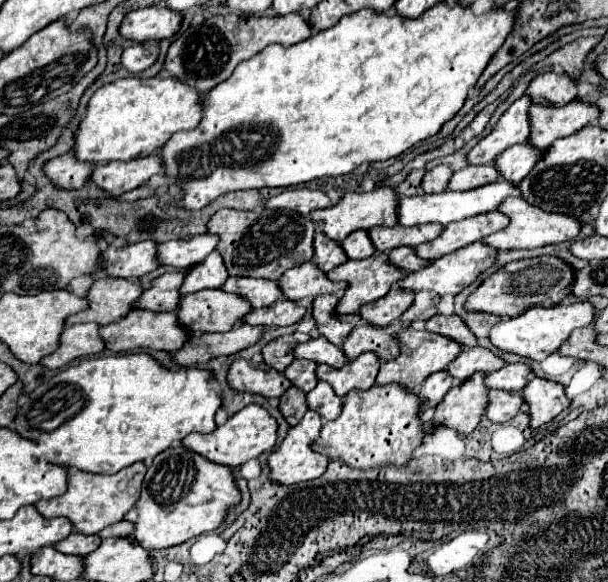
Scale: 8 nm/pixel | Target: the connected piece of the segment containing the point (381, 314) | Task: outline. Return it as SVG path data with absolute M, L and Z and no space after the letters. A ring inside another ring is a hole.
M393 286L393 290L385 298L361 306L357 314L367 324L383 328L383 326L389 326L393 320L397 320L413 304L413 296L415 294L401 294L397 286Z

